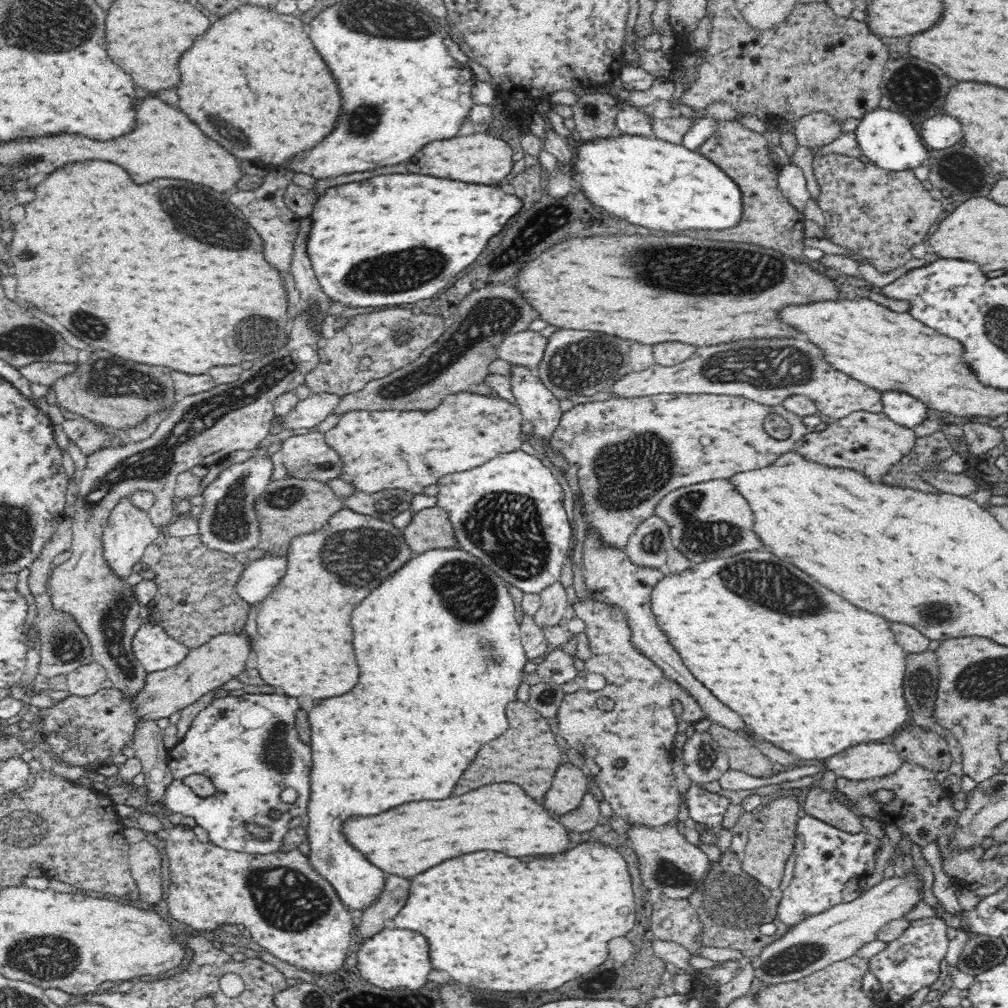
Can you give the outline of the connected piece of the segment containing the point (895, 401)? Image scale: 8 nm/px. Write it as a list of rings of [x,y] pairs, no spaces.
[[[882,392],[883,413],[910,429],[928,419],[928,407],[905,393]]]

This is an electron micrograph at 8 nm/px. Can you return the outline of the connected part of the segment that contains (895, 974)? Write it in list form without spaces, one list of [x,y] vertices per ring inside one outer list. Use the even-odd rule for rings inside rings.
[[[938,917],[911,920],[902,935],[869,958],[869,972],[878,978],[881,986],[880,990],[871,994],[878,1006],[900,1005],[914,992],[940,978],[940,962],[945,958],[949,945],[946,930],[945,920]]]

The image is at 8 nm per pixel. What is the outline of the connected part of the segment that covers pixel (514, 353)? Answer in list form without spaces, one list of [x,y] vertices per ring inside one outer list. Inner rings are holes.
[[[524,330],[510,334],[497,346],[498,358],[512,365],[522,365],[528,369],[536,369],[545,355],[548,338],[540,332]]]

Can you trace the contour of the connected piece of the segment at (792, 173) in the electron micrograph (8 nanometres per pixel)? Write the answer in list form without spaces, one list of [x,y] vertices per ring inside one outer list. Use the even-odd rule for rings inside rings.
[[[790,163],[782,165],[778,172],[778,188],[796,210],[803,212],[810,193],[806,189],[806,178],[800,167]]]

